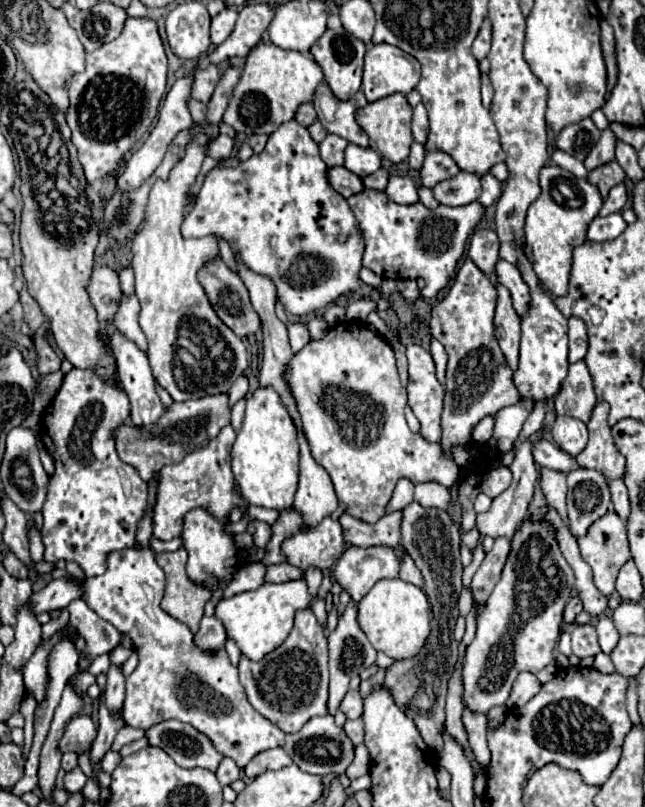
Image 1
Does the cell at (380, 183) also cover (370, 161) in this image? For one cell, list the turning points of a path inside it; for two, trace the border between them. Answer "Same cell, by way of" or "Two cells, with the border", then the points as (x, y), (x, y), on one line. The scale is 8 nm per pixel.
Two cells, with the border (363, 178), (367, 177), (368, 175), (372, 175), (372, 173), (375, 173), (383, 164)

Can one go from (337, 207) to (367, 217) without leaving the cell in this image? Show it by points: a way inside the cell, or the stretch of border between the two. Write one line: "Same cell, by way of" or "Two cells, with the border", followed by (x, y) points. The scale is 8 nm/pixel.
Two cells, with the border (348, 200), (350, 207), (352, 208), (356, 223), (359, 224), (361, 234), (363, 235), (365, 241), (363, 266)

